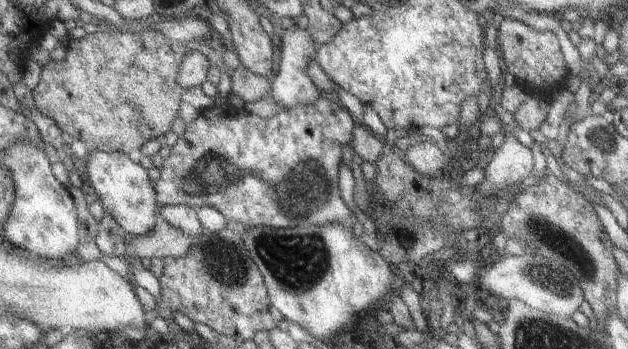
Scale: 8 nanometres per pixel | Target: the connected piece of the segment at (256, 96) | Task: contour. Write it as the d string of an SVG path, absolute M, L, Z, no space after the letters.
M243 66L230 70L230 74L233 80L232 93L246 103L268 99L273 92L273 82L270 78L255 74Z

